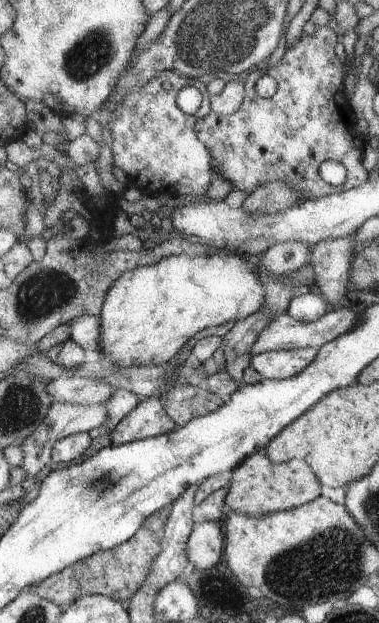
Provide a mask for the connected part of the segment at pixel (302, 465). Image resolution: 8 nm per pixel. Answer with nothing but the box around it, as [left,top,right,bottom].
[224,450,322,519]

